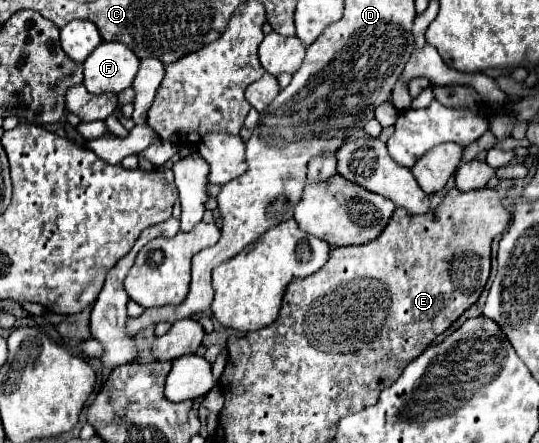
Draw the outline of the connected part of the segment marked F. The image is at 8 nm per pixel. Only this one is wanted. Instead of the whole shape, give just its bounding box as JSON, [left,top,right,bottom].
[84,41,140,93]

